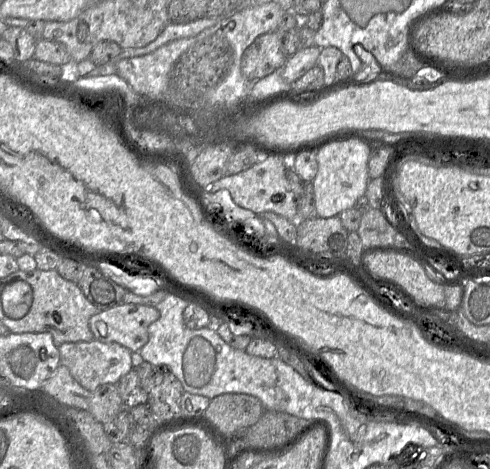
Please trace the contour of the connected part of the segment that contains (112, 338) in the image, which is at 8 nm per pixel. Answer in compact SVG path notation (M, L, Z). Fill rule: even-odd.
M119 304L103 310L89 319L94 339L103 343L118 343L131 352L138 352L148 342L148 327L159 318L155 306L140 304Z

